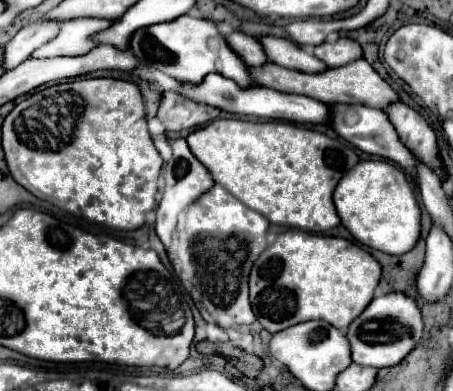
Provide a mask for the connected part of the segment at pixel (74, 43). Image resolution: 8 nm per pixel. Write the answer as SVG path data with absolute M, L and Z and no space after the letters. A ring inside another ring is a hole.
M76 18L74 22L62 22L60 32L56 34L56 38L52 38L48 44L40 46L38 50L34 50L32 58L58 58L58 56L80 56L86 54L88 50L92 50L96 44L90 42L90 36L104 30L106 26L110 26L110 20L98 20L98 18Z

